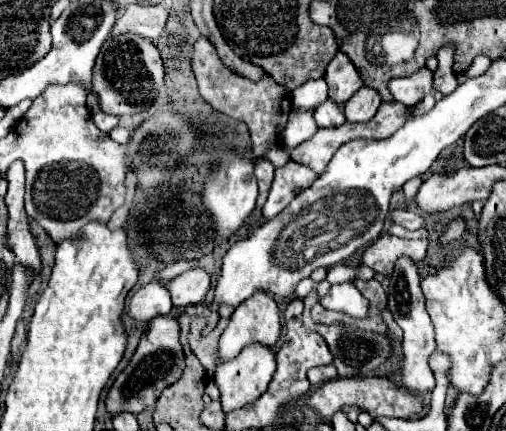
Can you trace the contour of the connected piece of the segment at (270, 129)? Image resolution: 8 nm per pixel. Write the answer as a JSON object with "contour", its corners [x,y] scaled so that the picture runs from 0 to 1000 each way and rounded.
{"contour":[[[393,84],[385,93],[381,121],[377,121],[377,148],[389,181],[393,218],[409,232],[409,241],[417,241],[417,251],[441,260],[460,278],[480,278],[492,292],[504,362],[520,362],[532,329],[551,334],[555,302],[563,297],[563,283],[567,283],[567,237],[563,237],[567,209],[563,204],[555,204],[536,181],[520,181],[516,190],[496,190],[480,176],[460,172],[453,158],[437,153],[425,107],[405,84]]]}

